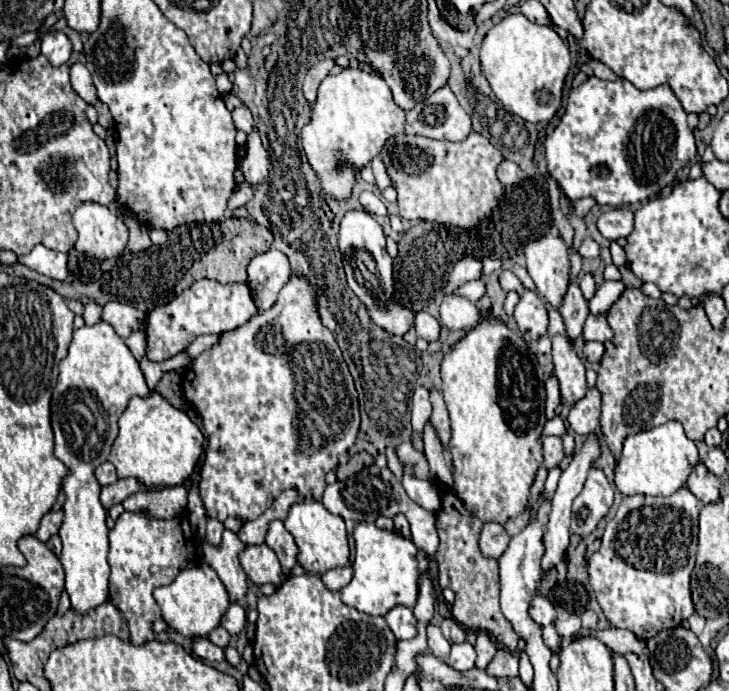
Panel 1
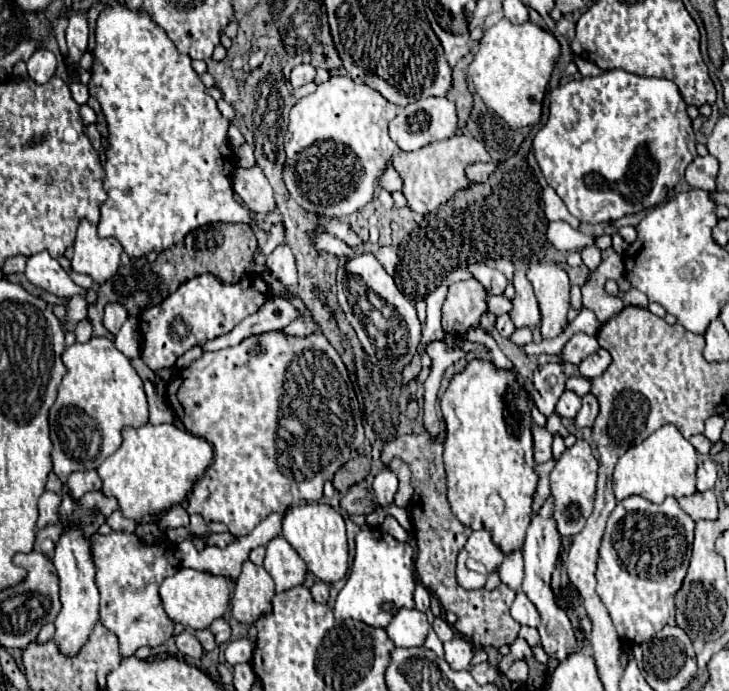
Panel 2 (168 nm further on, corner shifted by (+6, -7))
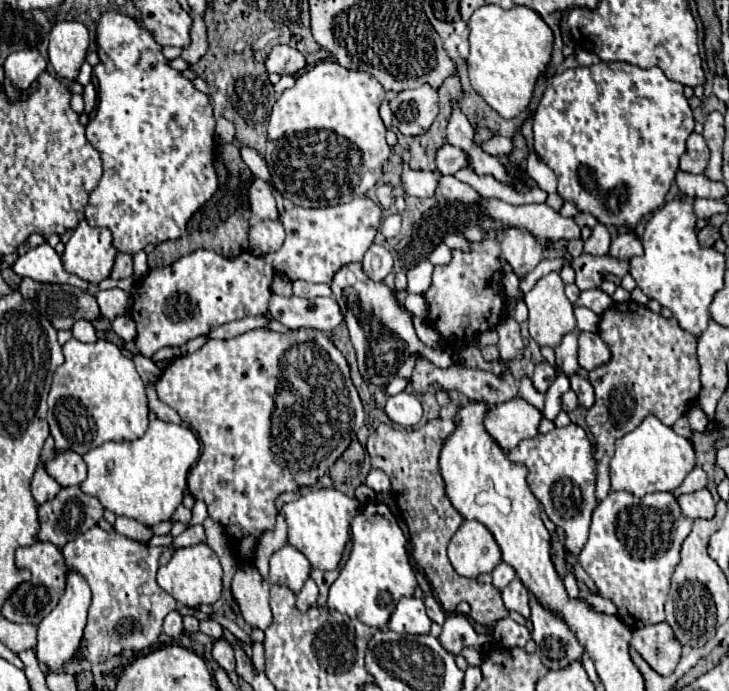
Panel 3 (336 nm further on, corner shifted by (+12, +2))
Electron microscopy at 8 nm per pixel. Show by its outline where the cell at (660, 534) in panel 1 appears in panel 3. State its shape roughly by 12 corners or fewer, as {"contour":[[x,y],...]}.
{"contour":[[610,492],[580,564],[630,628],[664,622],[692,530],[670,492]]}

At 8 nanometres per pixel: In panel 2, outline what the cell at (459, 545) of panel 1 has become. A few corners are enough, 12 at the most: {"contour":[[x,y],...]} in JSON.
{"contour":[[444,431],[390,441],[412,469],[408,505],[420,583],[476,647],[518,637],[514,591],[462,589],[456,557],[472,529],[452,513]]}

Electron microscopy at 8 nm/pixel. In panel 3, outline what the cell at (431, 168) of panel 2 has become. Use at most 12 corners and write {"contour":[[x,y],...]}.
{"contour":[[492,136],[482,148],[492,154],[510,154],[512,138]]}

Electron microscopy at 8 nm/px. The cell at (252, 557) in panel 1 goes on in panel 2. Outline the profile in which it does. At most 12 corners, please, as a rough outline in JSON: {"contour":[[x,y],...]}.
{"contour":[[252,561],[242,565],[232,615],[254,623],[272,609],[274,581]]}

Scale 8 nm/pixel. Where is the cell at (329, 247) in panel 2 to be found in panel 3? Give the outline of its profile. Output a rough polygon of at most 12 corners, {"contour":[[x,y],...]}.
{"contour":[[366,196],[288,208],[278,252],[196,250],[132,294],[150,358],[262,316],[274,274],[324,282],[360,262],[382,210]]}

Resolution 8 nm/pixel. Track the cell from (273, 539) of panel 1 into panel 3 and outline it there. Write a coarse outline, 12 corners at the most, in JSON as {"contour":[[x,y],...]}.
{"contour":[[290,544],[270,556],[270,582],[298,594],[308,558]]}

